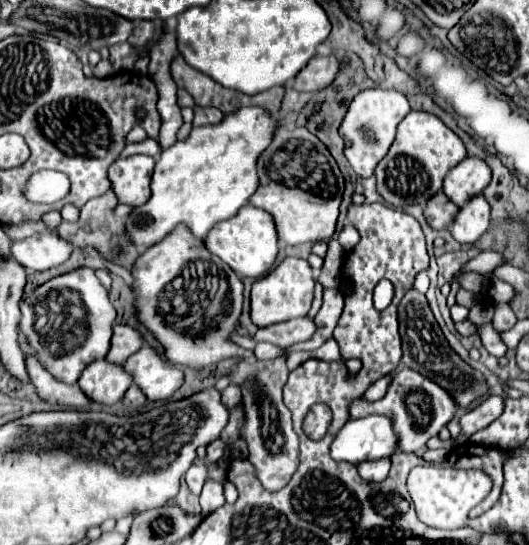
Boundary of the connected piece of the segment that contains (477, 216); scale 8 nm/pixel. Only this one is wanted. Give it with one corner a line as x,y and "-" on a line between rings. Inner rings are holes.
477,194
465,202
465,206
459,208
453,220
451,234
457,242
475,242
489,226
489,202
483,194

